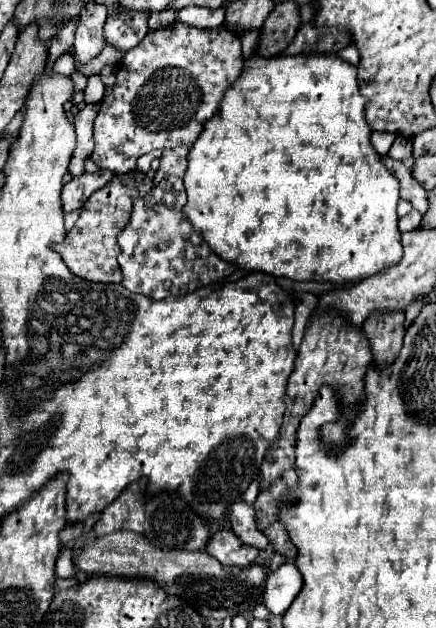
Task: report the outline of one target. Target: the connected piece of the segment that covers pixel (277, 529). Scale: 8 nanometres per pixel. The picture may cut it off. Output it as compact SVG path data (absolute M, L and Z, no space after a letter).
M274 523L274 525L266 527L264 533L268 535L268 541L270 541L270 545L274 547L276 553L282 553L282 555L284 555L286 559L290 559L290 561L298 555L298 551L296 551L296 547L292 545L292 541L288 541L290 537L286 535L286 529L284 529L280 523Z

